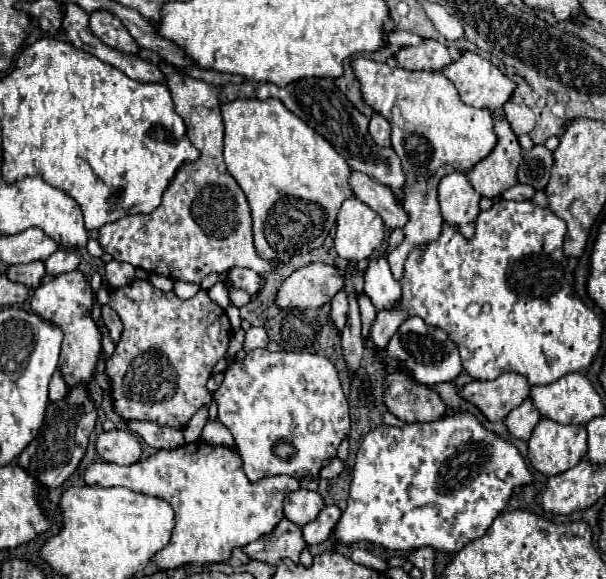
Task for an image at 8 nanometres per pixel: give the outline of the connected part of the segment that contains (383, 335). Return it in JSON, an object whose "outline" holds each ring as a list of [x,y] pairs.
{"outline":[[[400,305],[392,311],[378,311],[376,321],[372,323],[372,329],[370,329],[370,335],[368,335],[368,341],[372,343],[372,347],[378,349],[378,351],[384,351],[388,347],[392,335],[404,323],[404,319],[406,319],[406,315],[404,315]]]}

